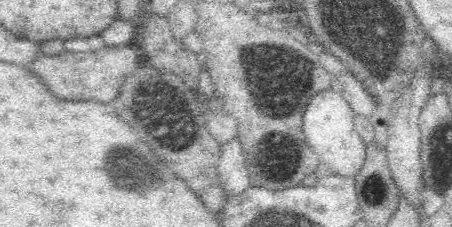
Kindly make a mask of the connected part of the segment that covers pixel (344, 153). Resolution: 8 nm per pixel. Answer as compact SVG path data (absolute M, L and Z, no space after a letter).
M321 93L313 97L309 103L303 133L307 137L307 145L314 154L315 160L320 162L329 174L356 181L356 177L365 165L367 151L365 143L353 129L353 114L351 106L341 99L337 93Z

